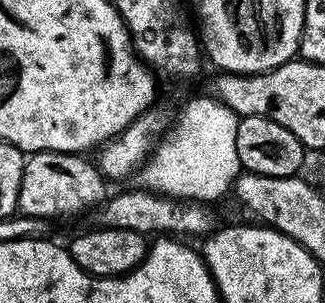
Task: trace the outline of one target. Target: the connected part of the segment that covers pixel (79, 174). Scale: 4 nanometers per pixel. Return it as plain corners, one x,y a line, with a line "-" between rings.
36,152
25,157
22,166
22,177
20,178
20,194
18,195
18,206
23,216
38,216
42,220
48,220
51,222
57,221
57,216
74,216
77,212
86,212
89,208
97,209
99,205
107,199
108,191
106,192
106,187
108,187
107,181
104,179
101,172
98,171
97,167
93,163
90,164
86,161
87,157
82,154
75,154
72,152

